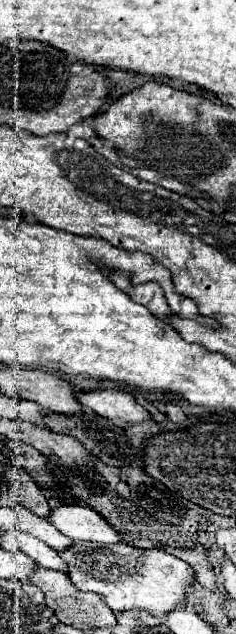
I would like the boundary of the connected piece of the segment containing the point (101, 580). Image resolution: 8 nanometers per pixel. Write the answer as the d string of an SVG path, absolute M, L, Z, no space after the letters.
M75 541L69 551L61 553L69 563L69 579L81 591L93 591L107 599L109 607L119 611L143 609L151 615L163 617L187 601L189 587L197 585L197 577L193 569L165 553L163 549L137 549L127 543L93 543L93 541Z

